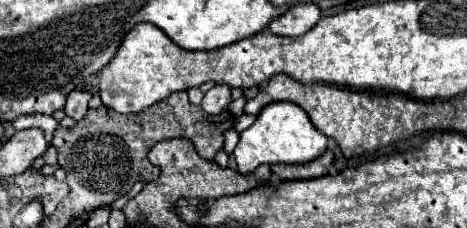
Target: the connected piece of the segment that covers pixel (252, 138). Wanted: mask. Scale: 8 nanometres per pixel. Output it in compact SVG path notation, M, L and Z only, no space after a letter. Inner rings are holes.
M279 101L263 107L263 111L257 115L257 121L239 135L239 143L233 155L235 155L239 173L247 175L255 171L255 167L259 167L261 163L269 163L269 165L307 163L319 157L325 149L327 149L327 137L313 127L307 113L289 101Z

